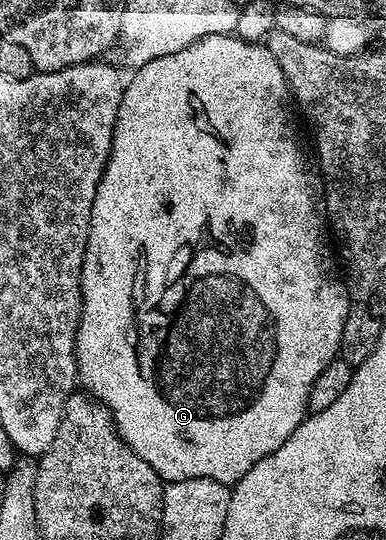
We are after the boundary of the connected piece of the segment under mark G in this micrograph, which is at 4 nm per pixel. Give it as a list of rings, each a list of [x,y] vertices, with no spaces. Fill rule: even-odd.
[[[210,34],[198,38],[190,46],[178,50],[174,54],[166,54],[162,58],[154,58],[154,62],[146,62],[146,66],[135,69],[130,79],[125,83],[122,94],[122,106],[118,110],[118,118],[114,126],[114,138],[110,158],[106,162],[106,170],[98,182],[98,190],[94,194],[94,206],[90,214],[90,230],[82,262],[82,278],[80,279],[80,330],[78,333],[78,359],[76,370],[81,385],[91,395],[95,396],[101,404],[105,404],[112,411],[112,421],[116,423],[116,431],[130,447],[138,458],[150,462],[150,466],[165,482],[182,480],[186,478],[214,478],[214,482],[222,482],[229,486],[235,485],[246,473],[251,472],[253,466],[266,454],[278,450],[290,434],[306,419],[308,412],[308,399],[310,386],[314,386],[314,378],[322,374],[330,366],[330,362],[337,359],[340,350],[340,339],[348,321],[350,307],[350,293],[345,281],[336,273],[335,259],[328,260],[324,253],[324,228],[326,232],[326,205],[322,199],[322,188],[318,183],[317,173],[308,165],[304,157],[304,148],[296,137],[296,124],[292,121],[292,108],[290,103],[290,89],[286,78],[282,74],[282,66],[278,66],[278,58],[270,54],[270,50],[263,43],[249,42],[240,39],[235,34]]]

